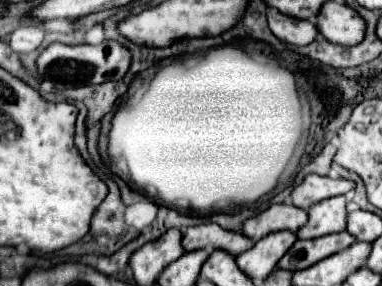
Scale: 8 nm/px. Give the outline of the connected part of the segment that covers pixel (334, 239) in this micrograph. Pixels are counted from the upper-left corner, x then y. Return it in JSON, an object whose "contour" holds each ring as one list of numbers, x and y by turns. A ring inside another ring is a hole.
{"contour":[[335,232,335,234,327,234,321,238,313,238,313,240,297,240,293,244,293,248,289,248,289,252,285,252,285,256,277,262,277,268,281,270,303,270,313,266,315,262,323,260,325,256,345,250,347,246,351,246,355,242,355,238,349,232]]}

